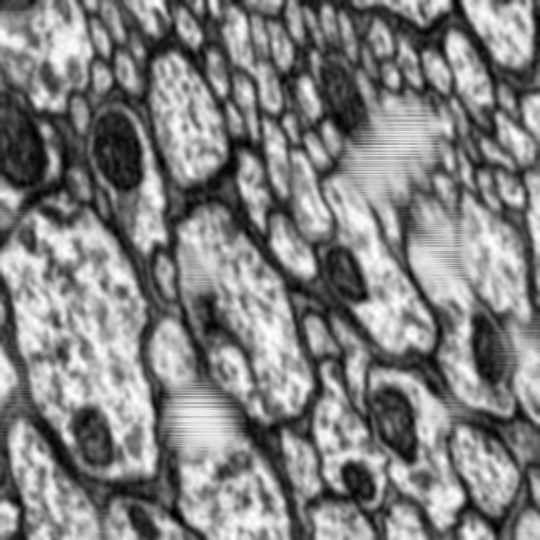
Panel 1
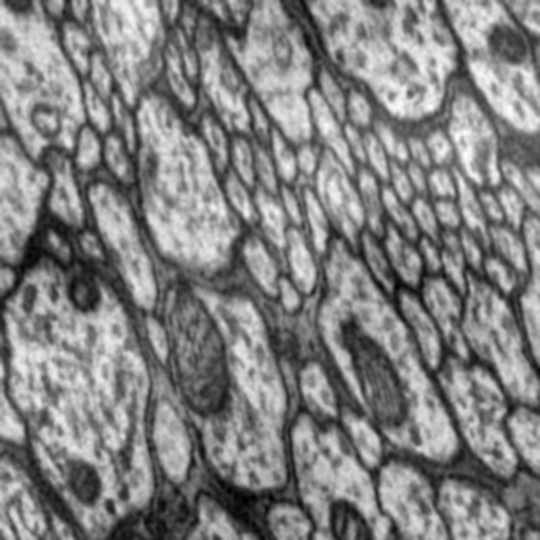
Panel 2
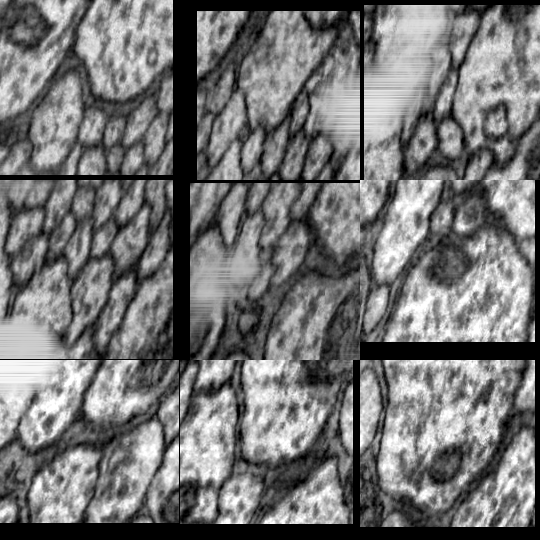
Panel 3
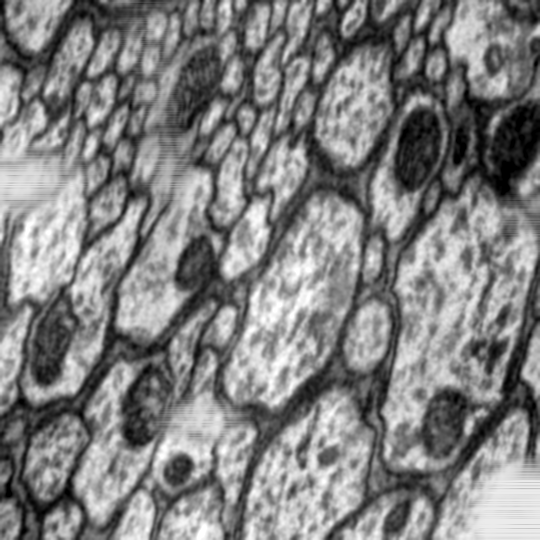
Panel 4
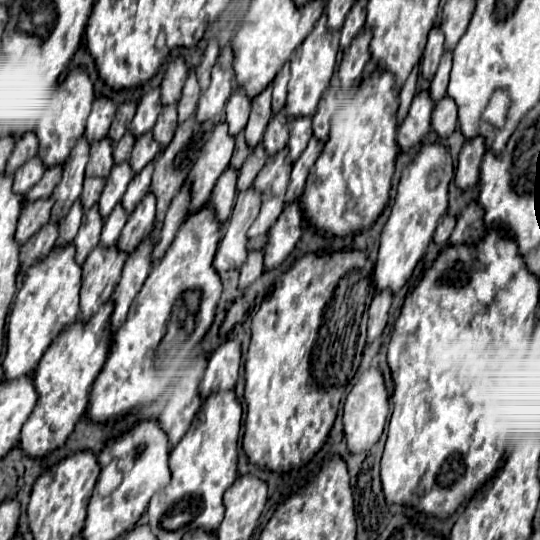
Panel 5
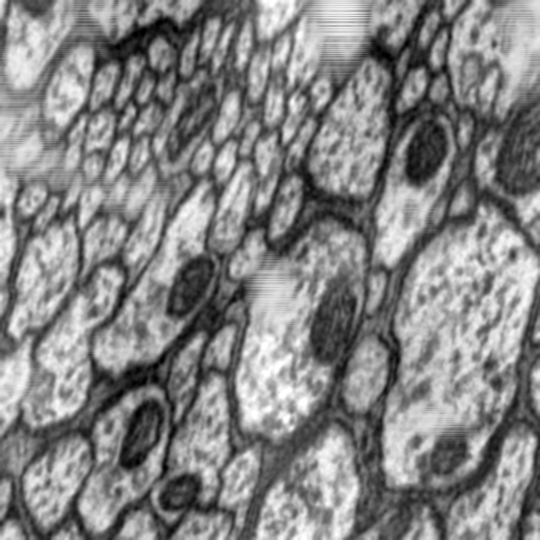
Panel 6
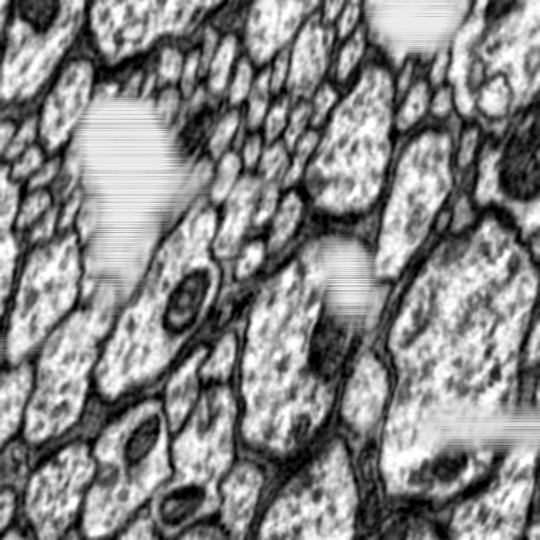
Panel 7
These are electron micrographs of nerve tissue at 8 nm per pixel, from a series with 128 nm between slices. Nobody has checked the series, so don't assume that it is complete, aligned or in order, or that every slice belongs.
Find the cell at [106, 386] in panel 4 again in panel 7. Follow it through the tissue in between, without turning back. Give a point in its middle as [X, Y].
[107, 507]

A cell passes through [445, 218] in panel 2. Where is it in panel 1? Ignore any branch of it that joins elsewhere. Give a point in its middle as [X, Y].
[446, 158]

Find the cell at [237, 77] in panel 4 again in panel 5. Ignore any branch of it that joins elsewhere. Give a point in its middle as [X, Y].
[215, 158]

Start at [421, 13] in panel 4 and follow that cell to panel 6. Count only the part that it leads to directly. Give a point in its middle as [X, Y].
[431, 20]

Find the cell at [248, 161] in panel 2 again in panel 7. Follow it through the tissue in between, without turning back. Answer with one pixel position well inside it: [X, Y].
[298, 121]

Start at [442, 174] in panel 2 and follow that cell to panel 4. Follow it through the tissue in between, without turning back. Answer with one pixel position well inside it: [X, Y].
[106, 89]

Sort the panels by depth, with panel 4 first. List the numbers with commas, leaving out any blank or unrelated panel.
4, 1, 6, 7, 5, 3, 2

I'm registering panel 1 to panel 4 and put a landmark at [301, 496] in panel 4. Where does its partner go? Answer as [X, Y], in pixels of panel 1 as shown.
[238, 496]

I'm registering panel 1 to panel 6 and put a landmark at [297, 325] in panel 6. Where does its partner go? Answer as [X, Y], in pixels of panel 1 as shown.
[242, 325]

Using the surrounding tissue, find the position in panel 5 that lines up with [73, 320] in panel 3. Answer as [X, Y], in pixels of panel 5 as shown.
[80, 321]

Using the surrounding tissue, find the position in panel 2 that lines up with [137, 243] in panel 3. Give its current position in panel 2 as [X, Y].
[395, 244]

